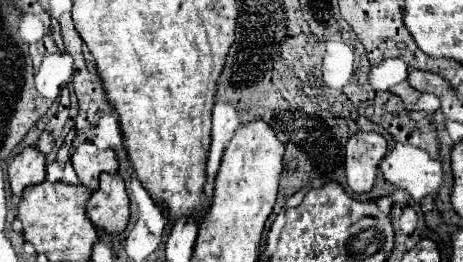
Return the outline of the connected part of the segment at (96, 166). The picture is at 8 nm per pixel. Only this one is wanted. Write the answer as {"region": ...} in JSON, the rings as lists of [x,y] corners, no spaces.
{"region":[[[85,142],[75,148],[71,154],[71,164],[81,184],[89,186],[91,190],[99,188],[99,176],[103,172],[115,174],[119,168],[117,156],[113,150],[99,150],[95,144]]]}

